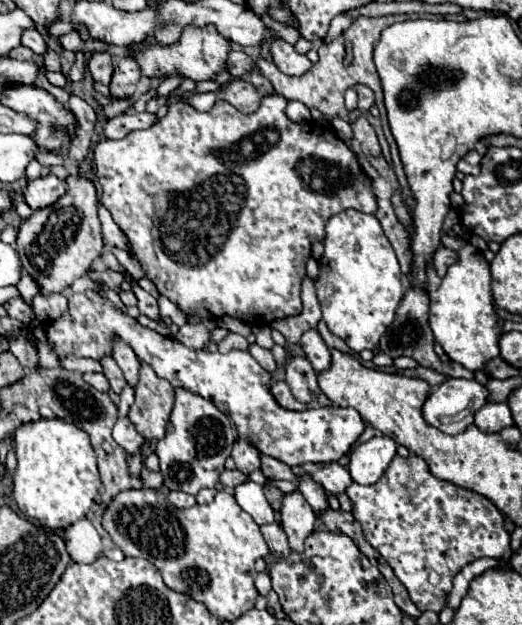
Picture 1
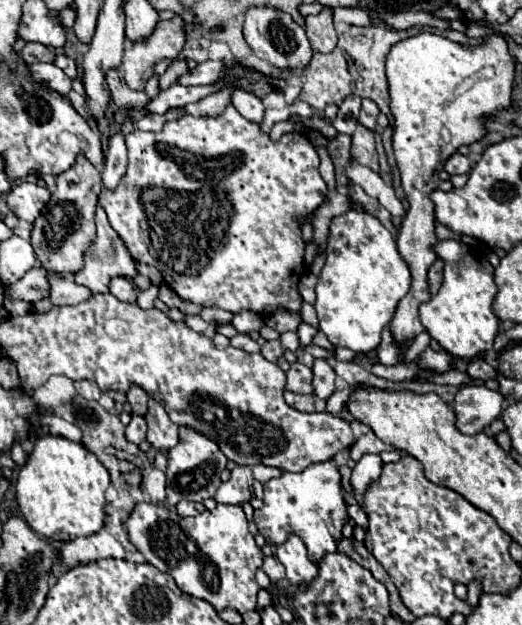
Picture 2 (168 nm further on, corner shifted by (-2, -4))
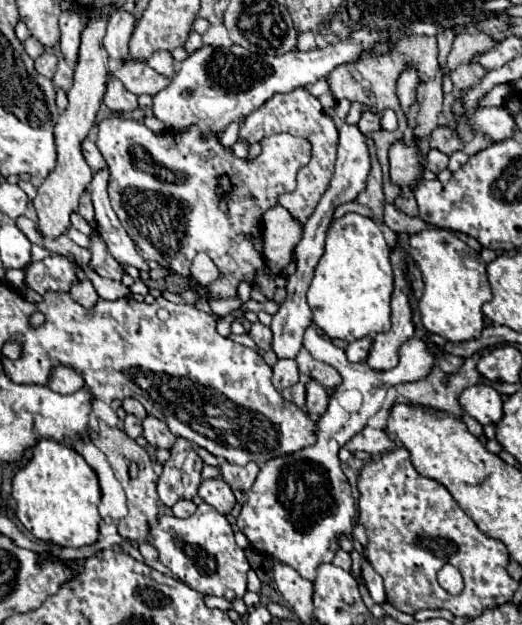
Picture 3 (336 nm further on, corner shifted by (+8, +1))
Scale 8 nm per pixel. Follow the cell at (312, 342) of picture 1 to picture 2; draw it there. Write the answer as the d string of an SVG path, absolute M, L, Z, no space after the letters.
M318 358L316 362L314 362L314 368L312 368L312 372L314 372L314 394L320 398L320 400L328 400L332 394L334 394L334 390L336 390L336 386L334 386L334 380L336 380L336 374L334 374L334 370L322 360L322 358Z

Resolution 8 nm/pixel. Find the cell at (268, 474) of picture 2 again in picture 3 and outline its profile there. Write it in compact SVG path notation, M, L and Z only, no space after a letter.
M218 459L220 461L220 471L222 471L222 477L226 479L226 483L232 487L232 489L242 489L242 491L248 491L252 487L252 483L256 481L258 477L258 471L260 467L256 463L248 463L248 465L232 465L224 459Z

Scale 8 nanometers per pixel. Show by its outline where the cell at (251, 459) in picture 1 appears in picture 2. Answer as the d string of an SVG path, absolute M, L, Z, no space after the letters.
M236 466L232 470L232 476L228 482L222 482L216 490L214 500L220 504L232 504L232 506L242 506L252 498L250 486L252 486L252 470L250 466Z

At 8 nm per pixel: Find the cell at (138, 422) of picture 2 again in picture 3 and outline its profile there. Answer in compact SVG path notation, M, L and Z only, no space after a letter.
M126 415L126 419L124 419L124 431L126 431L128 437L136 439L138 435L142 435L142 421L138 417L134 417L134 415Z

